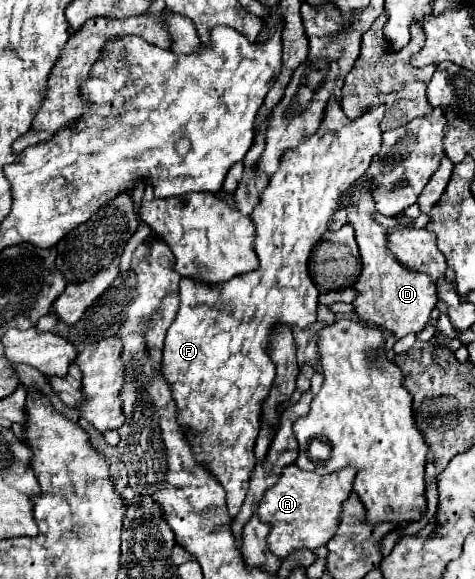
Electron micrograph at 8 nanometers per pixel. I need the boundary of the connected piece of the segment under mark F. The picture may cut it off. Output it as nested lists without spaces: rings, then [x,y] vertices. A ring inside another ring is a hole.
[[[330,101],[320,129],[296,149],[286,151],[280,169],[272,175],[260,203],[252,211],[256,227],[254,251],[260,267],[254,273],[238,275],[222,285],[204,285],[190,279],[180,281],[180,309],[166,333],[162,373],[166,383],[172,387],[172,397],[178,407],[178,423],[186,431],[192,453],[196,453],[196,461],[206,465],[216,481],[224,485],[226,505],[232,519],[240,513],[248,493],[250,473],[256,465],[254,443],[260,431],[260,409],[276,377],[276,367],[266,353],[268,337],[276,325],[308,327],[316,321],[318,289],[308,277],[308,257],[312,247],[328,229],[332,215],[340,209],[340,199],[348,193],[352,183],[366,173],[372,157],[378,153],[382,117],[384,107],[376,107],[352,123],[340,105]]]

